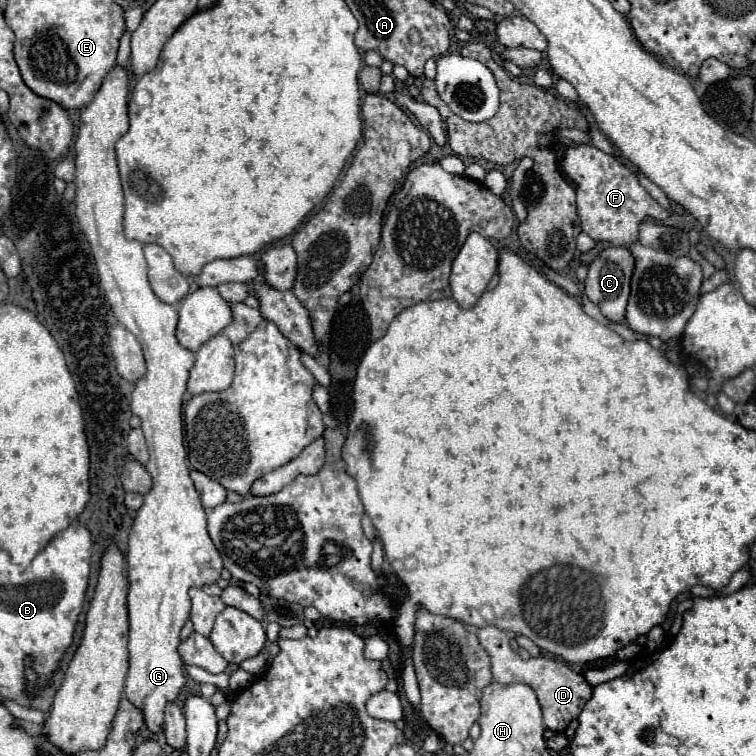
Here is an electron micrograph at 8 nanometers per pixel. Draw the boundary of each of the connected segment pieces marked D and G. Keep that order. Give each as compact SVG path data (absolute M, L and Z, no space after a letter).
M482 627L478 631L478 641L486 649L486 653L490 655L490 665L492 665L490 669L492 669L494 681L530 685L534 689L534 693L538 695L538 701L540 701L540 707L542 707L544 725L548 729L552 729L552 731L564 731L566 725L580 715L582 707L586 705L586 701L592 695L592 685L586 683L584 675L574 673L568 665L564 665L562 661L552 659L552 657L522 659L516 651L512 651L506 633L496 629L496 627Z
M114 67L100 91L94 95L92 103L80 115L80 127L76 133L76 217L86 233L86 239L92 247L92 255L96 261L100 287L106 293L106 299L118 319L128 331L136 335L142 345L146 357L146 375L138 379L132 391L130 409L134 415L142 419L142 431L146 435L146 445L150 451L150 459L146 463L148 473L152 475L152 489L144 495L144 505L140 507L134 525L128 535L128 615L130 615L130 669L126 677L126 697L138 709L144 711L144 721L150 731L160 731L164 723L164 707L168 701L176 701L178 693L184 687L184 665L176 651L180 643L180 629L184 627L190 613L190 587L202 587L206 583L216 583L222 571L222 559L218 549L214 547L208 531L206 531L206 513L200 503L198 491L188 475L186 467L186 449L184 449L184 433L182 433L182 399L186 393L188 373L194 365L194 353L184 349L176 339L176 323L178 309L170 303L162 303L150 283L148 283L148 265L144 259L144 249L140 241L130 241L124 237L122 217L124 217L124 193L118 175L118 161L114 145L128 131L128 73L122 67Z

